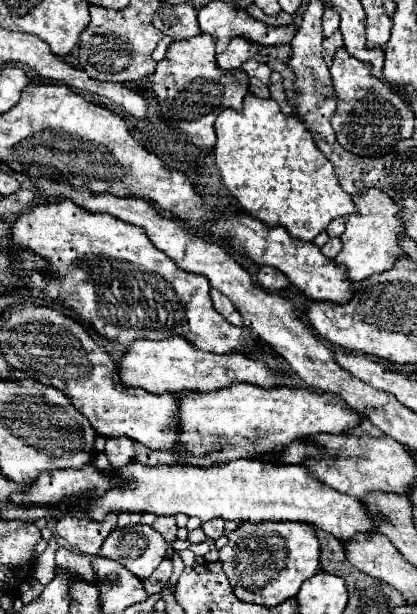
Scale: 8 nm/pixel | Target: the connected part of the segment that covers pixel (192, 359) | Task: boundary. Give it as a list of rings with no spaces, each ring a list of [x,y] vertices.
[[[172,336],[166,340],[136,340],[132,342],[120,362],[118,362],[120,382],[128,388],[144,388],[150,394],[178,394],[182,390],[198,390],[198,392],[212,392],[220,388],[228,388],[234,380],[248,382],[262,388],[278,386],[280,374],[268,370],[262,362],[254,360],[248,354],[212,354],[202,352],[196,346],[188,344],[188,340],[180,340],[180,336]]]

